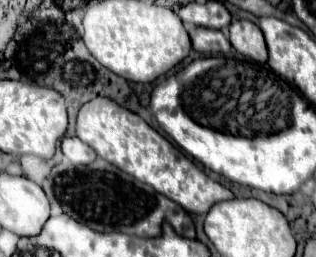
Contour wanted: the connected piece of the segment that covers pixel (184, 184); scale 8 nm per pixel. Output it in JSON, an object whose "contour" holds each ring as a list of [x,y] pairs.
{"contour":[[[96,97],[80,107],[76,117],[76,137],[92,147],[100,159],[120,167],[120,171],[128,171],[128,175],[142,183],[148,183],[154,191],[160,191],[188,213],[204,215],[214,203],[232,199],[232,193],[226,187],[206,177],[178,147],[156,133],[136,113],[120,107],[112,99]]]}

